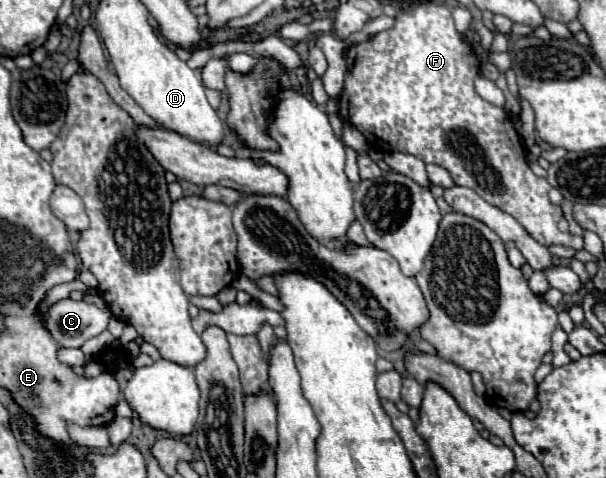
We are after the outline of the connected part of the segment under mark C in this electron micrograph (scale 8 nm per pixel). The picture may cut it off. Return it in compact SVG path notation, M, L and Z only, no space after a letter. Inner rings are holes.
M62 299L48 309L46 329L62 347L82 347L90 337L100 335L112 313L84 301Z

